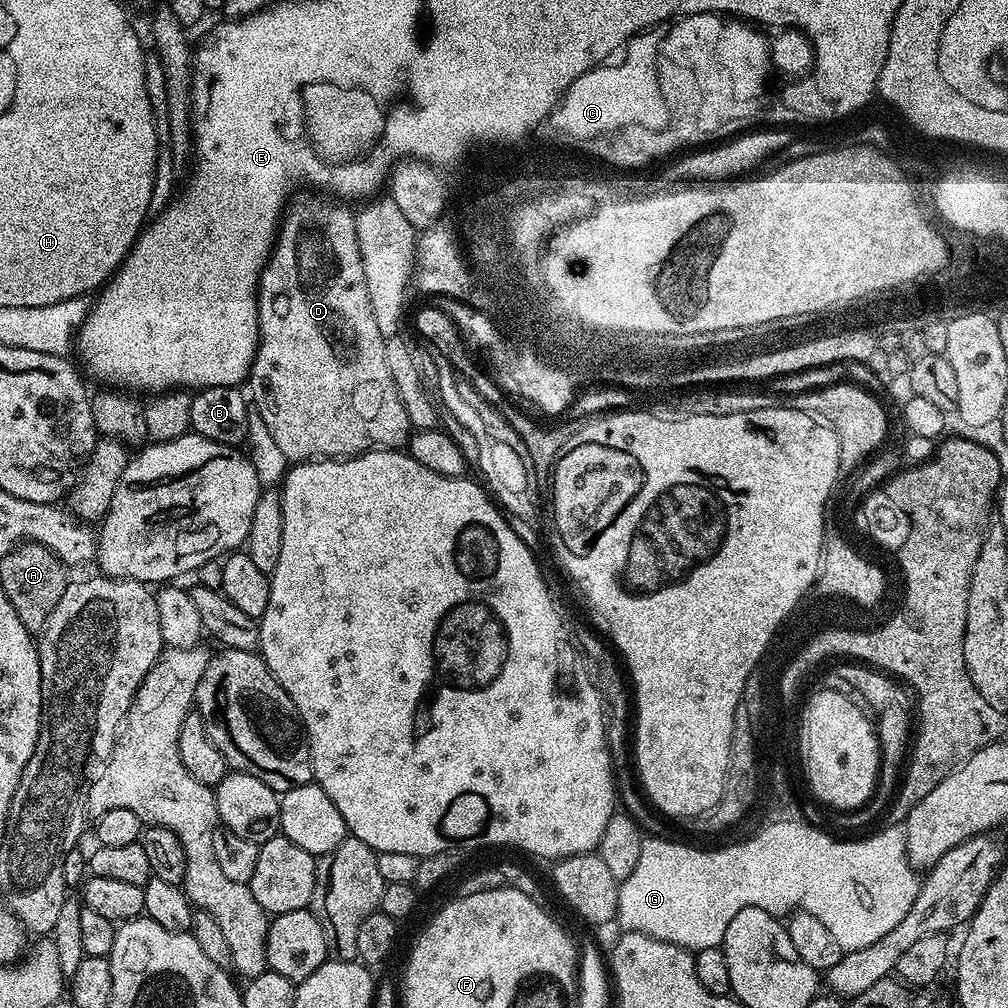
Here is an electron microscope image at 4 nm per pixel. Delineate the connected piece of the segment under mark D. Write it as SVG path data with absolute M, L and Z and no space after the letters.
M324 194L316 195L320 196L300 196L296 201L293 199L287 205L272 254L260 274L256 294L260 343L256 346L256 357L246 381L251 403L258 414L262 416L263 422L266 422L266 427L270 430L270 435L274 438L276 445L290 462L356 456L360 452L370 452L374 448L403 449L407 445L410 435L408 415L406 406L402 406L402 398L398 398L398 390L390 378L390 370L386 370L386 354L384 353L386 338L374 323L374 310L370 310L370 294L366 294L366 274L362 274L362 254L358 250L356 217L353 209L348 209L351 207L347 203L336 198L329 198Z

